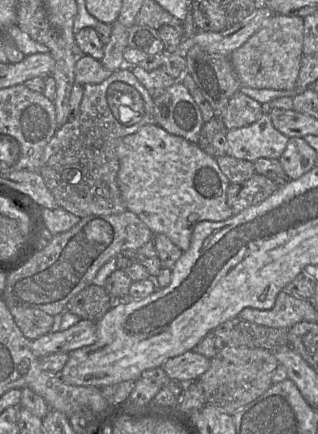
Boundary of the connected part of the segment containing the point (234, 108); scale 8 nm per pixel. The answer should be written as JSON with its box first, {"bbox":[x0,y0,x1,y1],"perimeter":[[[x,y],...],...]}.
{"bbox":[220,94,266,130],"perimeter":[[[234,94],[220,117],[228,130],[249,126],[256,122],[266,107],[246,94]]]}

